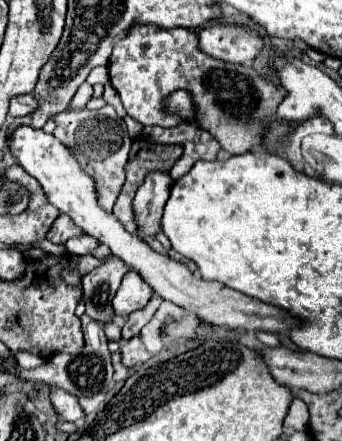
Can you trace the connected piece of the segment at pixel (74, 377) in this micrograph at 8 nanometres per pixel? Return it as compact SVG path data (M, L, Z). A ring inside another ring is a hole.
M83 316L83 336L85 336L85 348L81 354L57 354L47 364L35 368L35 370L23 370L17 368L17 374L21 374L21 380L33 380L33 382L47 382L53 384L77 398L87 398L97 392L109 390L113 386L113 366L111 366L111 352L107 348L107 336L99 322L93 322L89 316Z

